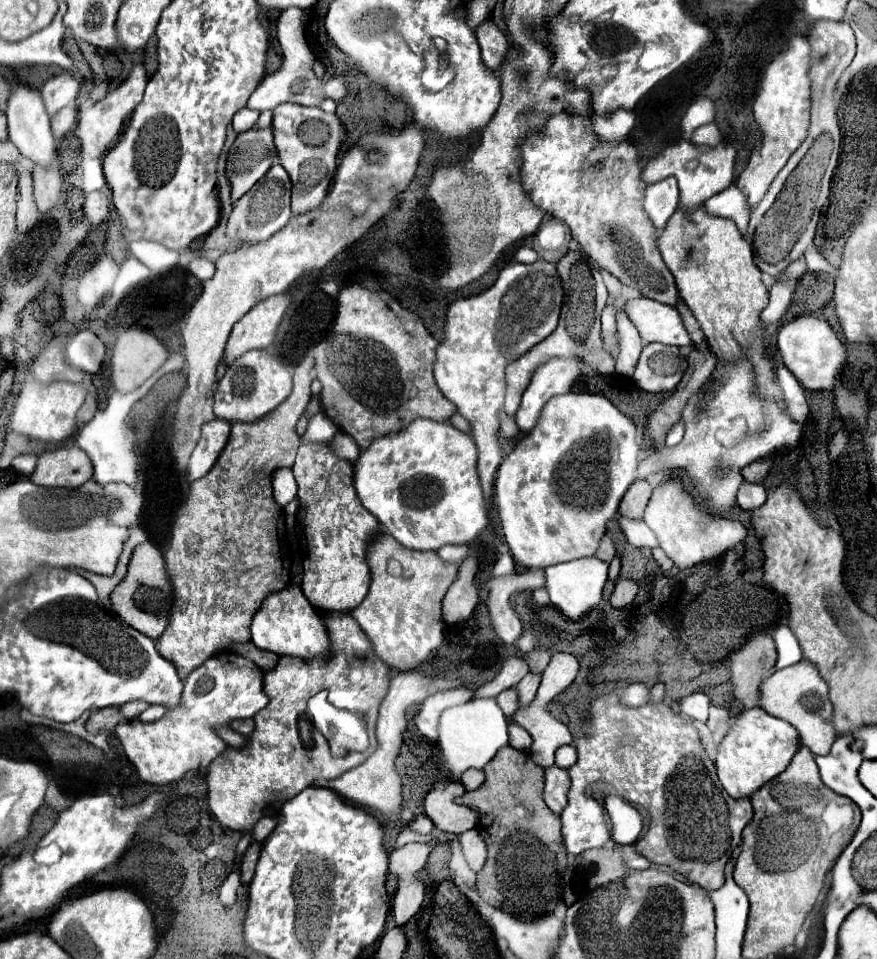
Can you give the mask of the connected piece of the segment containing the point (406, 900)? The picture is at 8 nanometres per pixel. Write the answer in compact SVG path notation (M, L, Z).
M405 844L395 848L389 856L389 874L395 874L399 880L395 898L393 898L393 918L397 926L407 924L423 904L425 898L425 882L421 878L421 870L427 864L433 846L429 844Z

